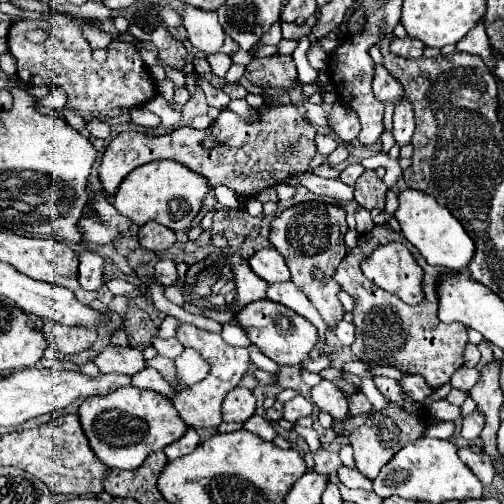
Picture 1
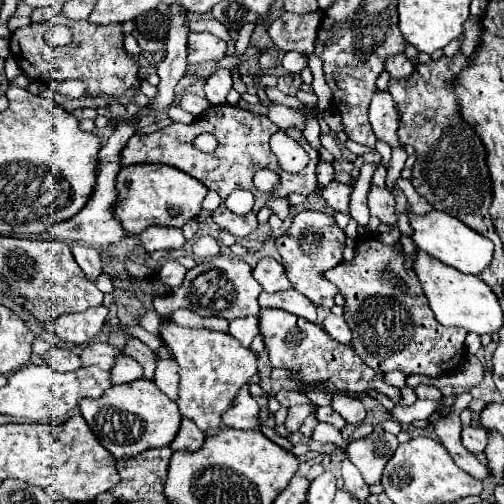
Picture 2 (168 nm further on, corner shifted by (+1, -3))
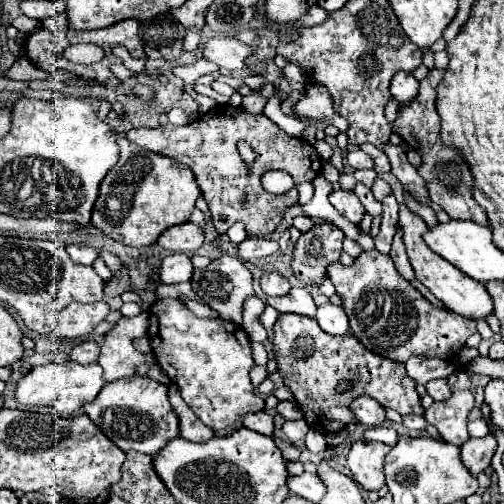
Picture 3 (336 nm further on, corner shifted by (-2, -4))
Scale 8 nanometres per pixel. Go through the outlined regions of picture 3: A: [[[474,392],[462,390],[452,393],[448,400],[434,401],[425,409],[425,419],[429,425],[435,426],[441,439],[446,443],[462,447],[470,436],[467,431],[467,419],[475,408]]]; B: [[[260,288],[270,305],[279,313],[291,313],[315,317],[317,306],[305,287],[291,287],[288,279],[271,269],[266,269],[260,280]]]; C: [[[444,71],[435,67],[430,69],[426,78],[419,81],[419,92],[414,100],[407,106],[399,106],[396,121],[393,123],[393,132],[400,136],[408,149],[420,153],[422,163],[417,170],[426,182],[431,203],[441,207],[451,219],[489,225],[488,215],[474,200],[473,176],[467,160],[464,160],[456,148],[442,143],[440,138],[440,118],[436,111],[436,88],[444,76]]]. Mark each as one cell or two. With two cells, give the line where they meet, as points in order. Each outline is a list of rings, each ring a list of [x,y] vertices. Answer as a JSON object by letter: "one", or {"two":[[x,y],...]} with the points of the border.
{"A":"one","B":{"two":[[291,287],[284,295],[268,297]]},"C":"one"}

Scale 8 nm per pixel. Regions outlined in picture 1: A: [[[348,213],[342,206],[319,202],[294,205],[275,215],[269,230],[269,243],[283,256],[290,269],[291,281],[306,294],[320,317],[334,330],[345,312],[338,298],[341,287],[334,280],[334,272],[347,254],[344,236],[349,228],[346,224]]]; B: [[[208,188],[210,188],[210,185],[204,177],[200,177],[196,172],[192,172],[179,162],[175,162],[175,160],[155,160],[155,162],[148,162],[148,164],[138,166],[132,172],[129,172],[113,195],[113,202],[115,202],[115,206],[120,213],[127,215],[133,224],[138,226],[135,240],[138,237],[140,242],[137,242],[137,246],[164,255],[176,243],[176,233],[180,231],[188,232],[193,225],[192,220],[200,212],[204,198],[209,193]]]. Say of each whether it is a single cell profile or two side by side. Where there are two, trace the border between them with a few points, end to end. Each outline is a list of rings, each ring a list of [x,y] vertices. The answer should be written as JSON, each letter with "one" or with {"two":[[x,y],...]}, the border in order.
{"A":"one","B":{"two":[[138,227],[153,220],[165,225],[175,233]]}}

